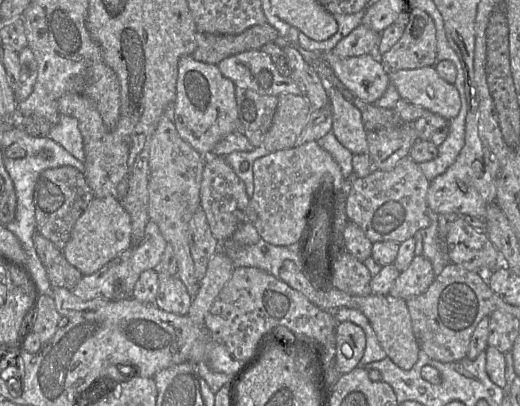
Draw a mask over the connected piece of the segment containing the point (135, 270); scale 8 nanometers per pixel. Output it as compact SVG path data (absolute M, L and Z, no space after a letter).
M150 220L146 225L144 237L138 245L130 247L97 272L91 275L83 275L80 282L71 290L71 292L84 301L97 298L110 300L131 298L133 297L133 290L140 275L149 269L159 269L162 255L167 244L168 243L162 236L158 226Z

